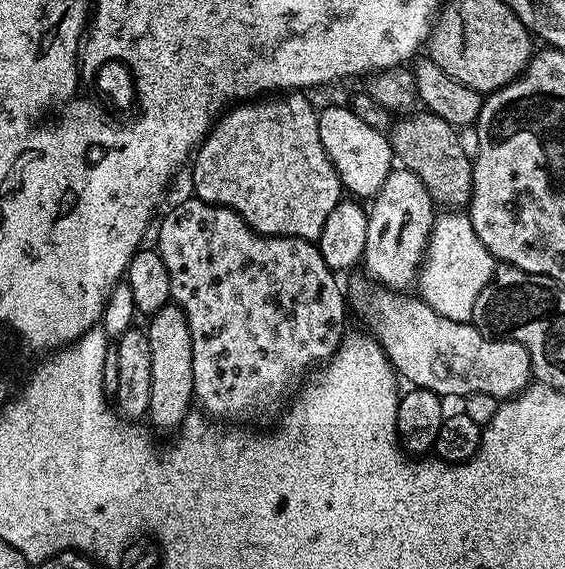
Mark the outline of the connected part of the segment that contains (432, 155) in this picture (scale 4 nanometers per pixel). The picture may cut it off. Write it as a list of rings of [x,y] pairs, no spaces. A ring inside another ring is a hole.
[[[423,113],[420,119],[403,119],[394,124],[390,134],[394,158],[408,171],[417,173],[431,194],[431,202],[443,209],[463,209],[471,202],[473,159],[459,140],[460,132],[441,117]]]

